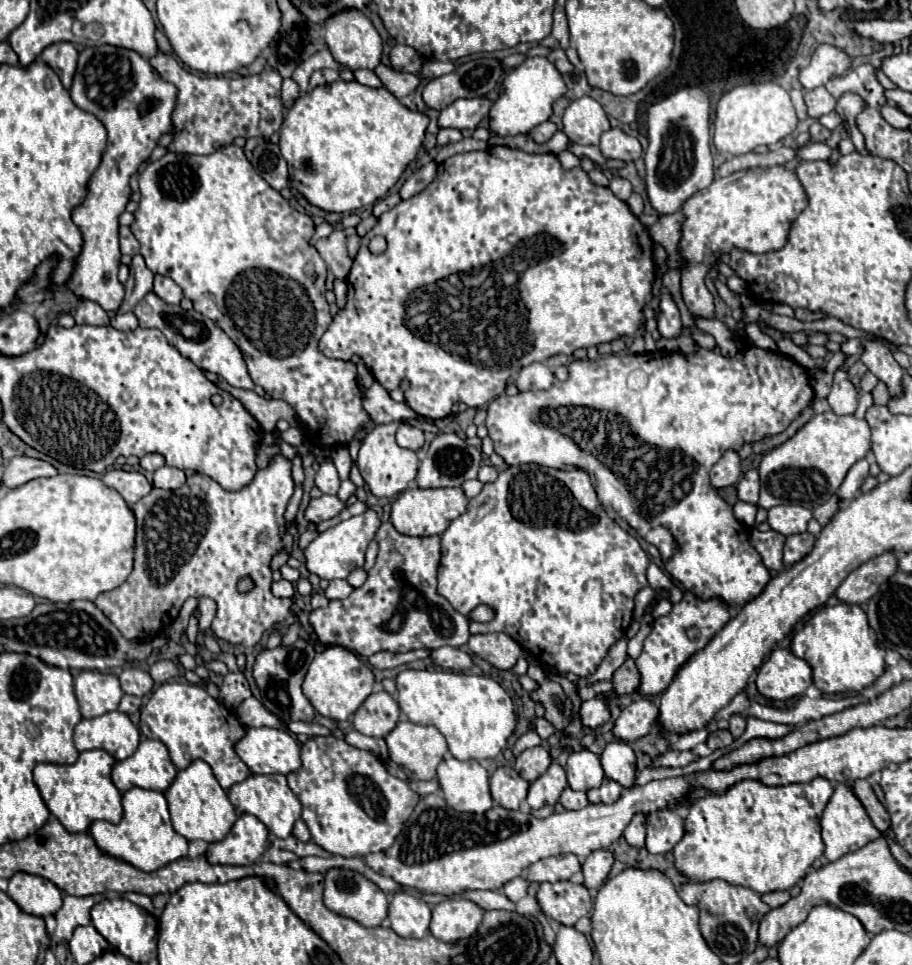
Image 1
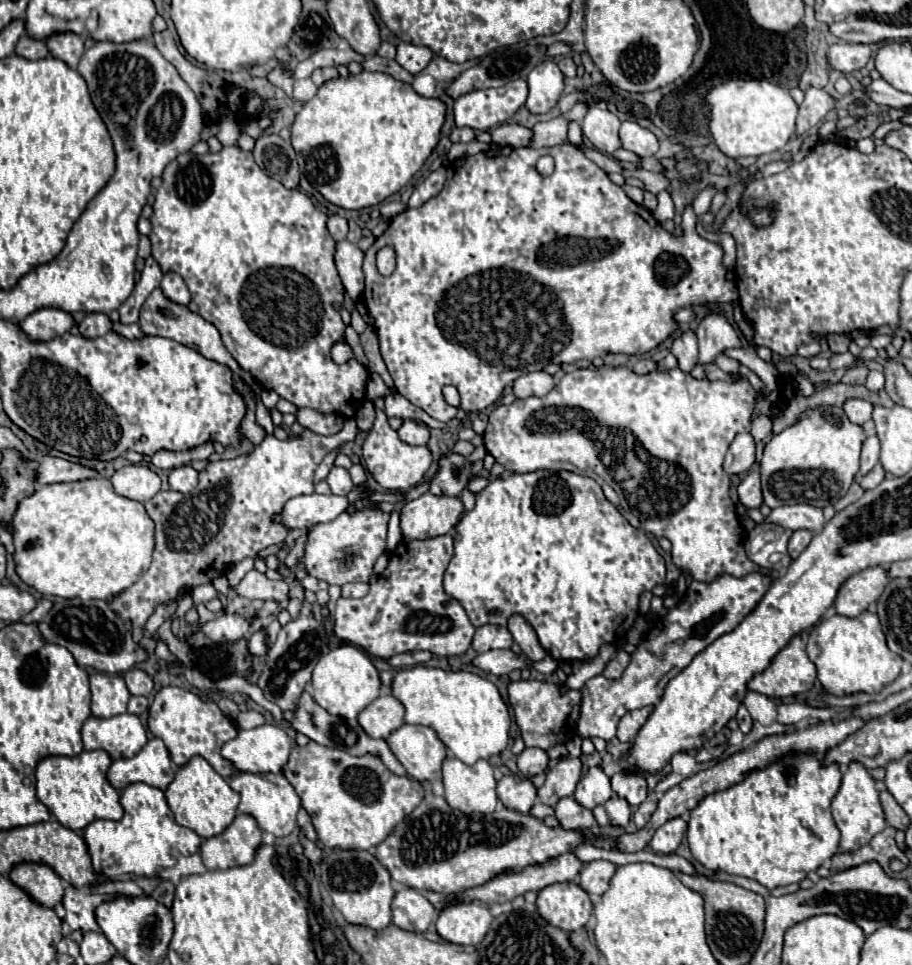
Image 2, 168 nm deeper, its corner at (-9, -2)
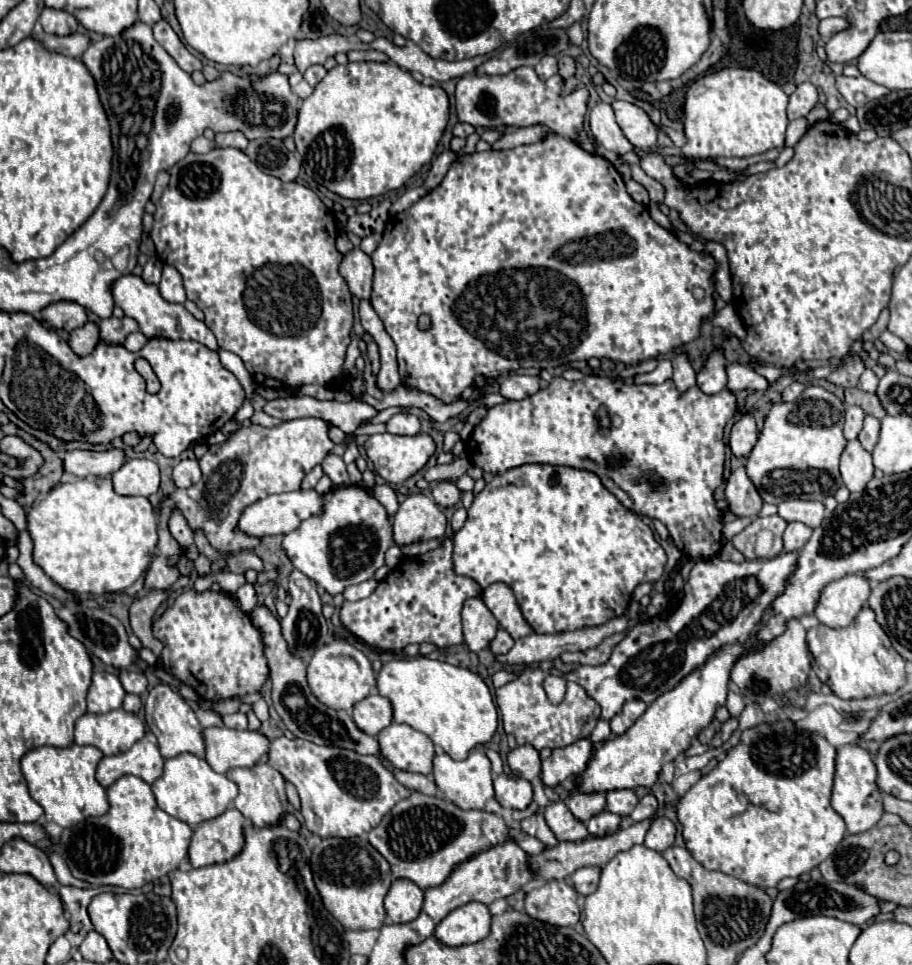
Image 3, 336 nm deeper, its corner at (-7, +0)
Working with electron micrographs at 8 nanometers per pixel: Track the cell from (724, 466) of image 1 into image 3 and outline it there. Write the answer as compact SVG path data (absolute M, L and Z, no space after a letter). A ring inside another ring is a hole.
M747 413L731 429L731 435L729 435L731 453L735 457L747 457L747 453L751 453L751 449L755 447L755 441L757 441L755 419L751 413Z

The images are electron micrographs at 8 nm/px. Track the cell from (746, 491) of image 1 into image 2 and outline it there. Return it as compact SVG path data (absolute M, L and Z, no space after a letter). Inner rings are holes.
M751 469L743 481L737 487L739 493L739 501L749 507L749 509L759 509L763 505L763 497L761 497L761 481L759 481L759 471Z

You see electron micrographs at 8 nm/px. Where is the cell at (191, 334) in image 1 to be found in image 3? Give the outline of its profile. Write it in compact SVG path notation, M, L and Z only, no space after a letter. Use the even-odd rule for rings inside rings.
M125 275L119 281L115 281L113 285L113 299L115 303L123 309L123 313L127 317L133 317L139 323L139 329L143 331L145 337L153 339L153 337L165 337L165 339L191 339L197 341L201 345L205 345L211 351L219 351L217 339L211 333L211 329L195 319L183 305L179 303L169 303L159 295L159 289L155 285L145 285L145 281L141 277L135 275Z

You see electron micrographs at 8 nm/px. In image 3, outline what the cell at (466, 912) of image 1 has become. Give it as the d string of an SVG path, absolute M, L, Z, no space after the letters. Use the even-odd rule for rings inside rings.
M467 903L453 909L437 927L435 937L451 947L469 945L489 935L491 913L483 903Z

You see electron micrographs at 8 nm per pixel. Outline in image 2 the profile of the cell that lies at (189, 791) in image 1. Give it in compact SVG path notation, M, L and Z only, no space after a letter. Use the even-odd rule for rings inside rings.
M189 759L173 777L165 789L165 799L169 809L175 815L175 821L187 829L193 829L199 837L207 839L219 835L235 817L239 795L229 787L229 781L223 779L205 759Z

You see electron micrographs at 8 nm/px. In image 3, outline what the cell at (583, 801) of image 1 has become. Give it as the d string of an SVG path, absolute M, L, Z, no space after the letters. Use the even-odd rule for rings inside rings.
M563 801L545 807L545 821L559 841L583 841L589 837L585 823L579 821Z

